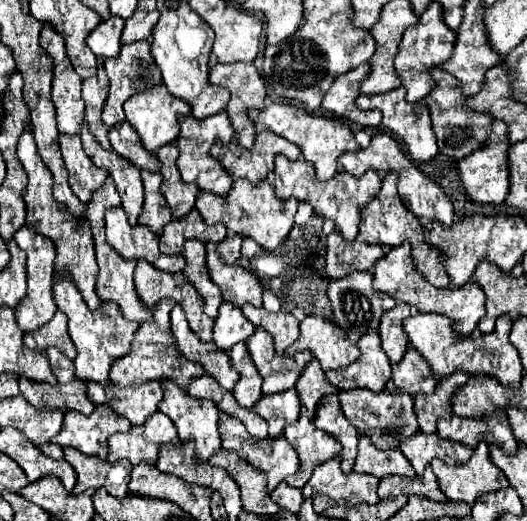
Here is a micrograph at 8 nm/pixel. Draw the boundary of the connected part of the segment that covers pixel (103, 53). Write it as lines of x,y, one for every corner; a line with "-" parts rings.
111,16
87,36
87,46
97,58
115,58
119,54
123,22
119,16

